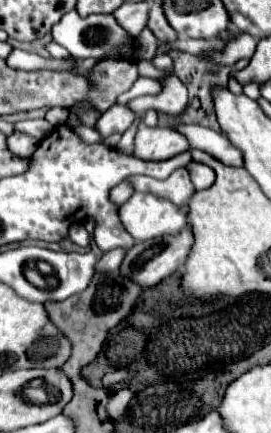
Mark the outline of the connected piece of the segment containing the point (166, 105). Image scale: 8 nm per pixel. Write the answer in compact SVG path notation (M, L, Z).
M173 74L167 78L161 78L163 92L159 96L141 96L131 102L127 102L127 108L131 108L135 114L141 114L149 108L167 114L171 118L177 118L187 108L187 86Z

